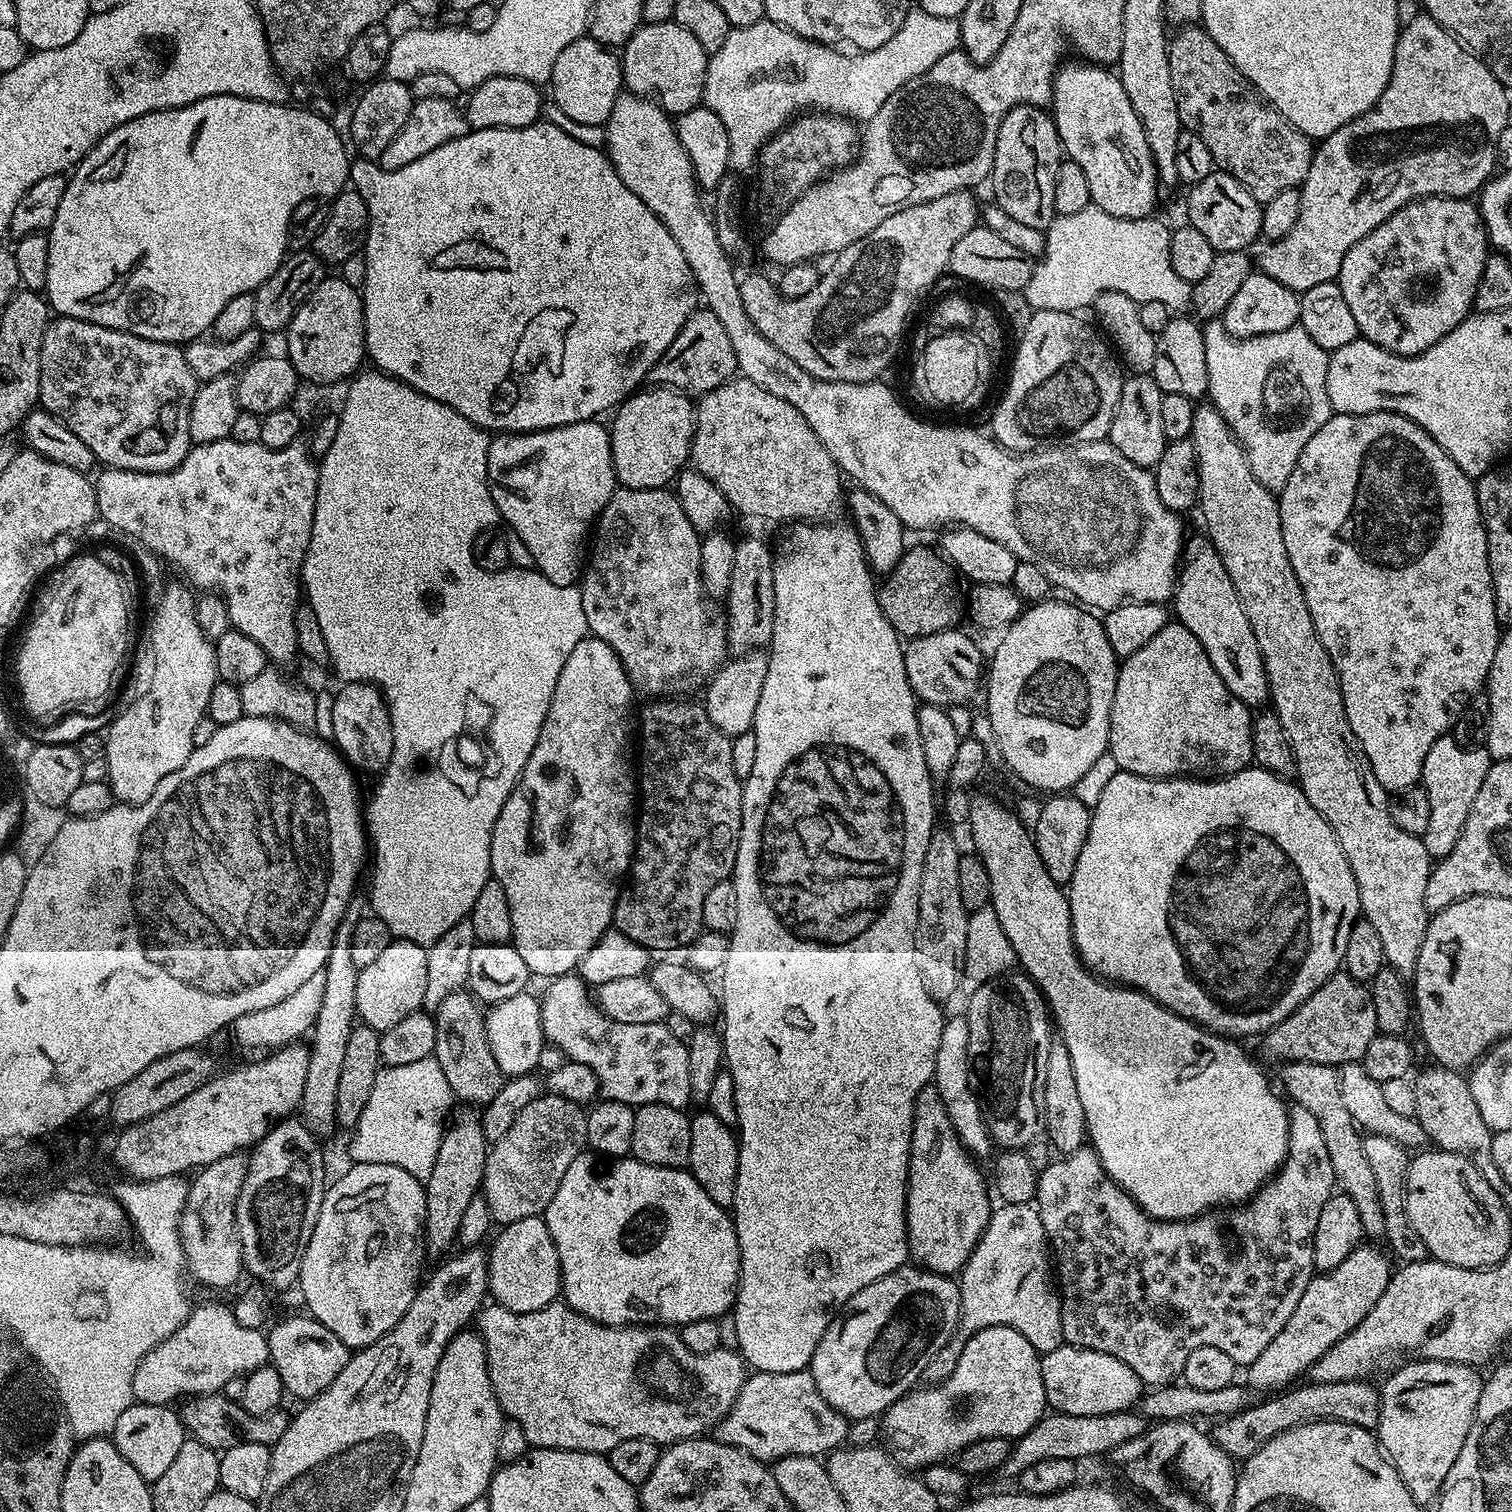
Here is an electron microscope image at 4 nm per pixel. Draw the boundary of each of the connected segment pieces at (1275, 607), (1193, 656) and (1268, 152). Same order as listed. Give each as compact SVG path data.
M1200 402L1195 405L1190 439L1192 445L1196 447L1196 457L1198 458L1198 490L1200 491L1198 512L1204 515L1204 524L1208 527L1206 535L1218 550L1218 554L1222 558L1222 566L1226 566L1226 574L1230 574L1230 582L1234 582L1234 590L1246 610L1246 618L1250 618L1250 630L1254 630L1254 638L1258 638L1258 650L1262 650L1262 662L1266 666L1266 674L1268 675L1270 704L1276 716L1282 722L1286 734L1290 734L1290 746L1294 750L1294 762L1296 763L1295 779L1298 781L1300 789L1306 794L1306 798L1310 798L1310 806L1314 806L1314 810L1318 810L1318 814L1322 814L1322 818L1326 818L1326 822L1334 830L1334 834L1342 846L1342 854L1346 854L1346 862L1350 862L1350 870L1354 870L1354 882L1358 882L1358 894L1360 895L1360 911L1363 919L1368 920L1370 926L1374 926L1375 932L1382 941L1382 954L1384 955L1385 965L1393 968L1400 976L1405 978L1415 977L1418 954L1422 950L1422 938L1426 938L1426 930L1430 919L1430 913L1426 910L1426 882L1430 878L1434 867L1433 857L1429 856L1421 837L1414 834L1406 834L1406 830L1398 830L1398 826L1394 826L1394 818L1390 818L1390 810L1388 809L1389 793L1384 791L1383 786L1378 782L1378 778L1374 778L1374 770L1370 766L1370 762L1366 758L1358 738L1354 738L1354 730L1350 730L1350 722L1346 718L1346 710L1340 693L1340 677L1336 668L1332 665L1332 659L1326 654L1326 650L1314 630L1314 622L1310 618L1310 610L1306 606L1304 591L1294 574L1294 566L1290 566L1290 558L1286 554L1286 542L1282 542L1282 518L1280 517L1279 499L1269 488L1262 486L1262 482L1258 482L1258 478L1254 478L1254 470L1250 470L1250 462L1247 454L1244 453L1244 447L1240 445L1236 435L1230 430L1230 426L1222 418L1220 411L1211 402Z
M1169 622L1142 646L1142 650L1123 657L1116 674L1116 685L1114 686L1114 702L1110 710L1110 730L1108 731L1108 751L1114 754L1114 762L1118 762L1121 772L1129 772L1135 776L1150 776L1153 778L1223 778L1232 776L1235 772L1242 771L1253 763L1252 759L1252 721L1253 713L1248 705L1243 704L1230 690L1226 690L1226 682L1218 678L1218 670L1206 658L1206 650L1202 650L1202 642L1186 630L1186 626L1179 622Z
M1184 26L1177 32L1168 45L1168 61L1181 125L1198 134L1210 149L1213 165L1229 172L1261 205L1282 190L1299 188L1310 170L1313 141L1262 99L1205 28Z

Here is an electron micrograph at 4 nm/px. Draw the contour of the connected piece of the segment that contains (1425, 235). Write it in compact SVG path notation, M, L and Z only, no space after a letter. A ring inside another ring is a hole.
M1427 196L1402 206L1382 226L1359 240L1342 258L1338 283L1363 339L1399 356L1417 356L1446 338L1473 311L1478 278L1482 278L1489 254L1488 231L1479 207L1471 199Z

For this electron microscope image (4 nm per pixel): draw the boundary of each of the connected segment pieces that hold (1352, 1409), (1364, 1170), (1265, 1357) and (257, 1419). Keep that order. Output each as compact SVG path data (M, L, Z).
M1351 1380L1350 1382L1338 1382L1338 1383L1311 1383L1306 1382L1303 1384L1295 1385L1282 1393L1273 1395L1276 1396L1270 1400L1266 1400L1260 1404L1253 1403L1251 1406L1243 1408L1241 1412L1236 1412L1233 1416L1225 1416L1223 1419L1219 1421L1220 1424L1216 1429L1211 1429L1210 1435L1213 1440L1216 1441L1217 1446L1219 1446L1222 1450L1226 1450L1226 1454L1231 1456L1233 1460L1237 1462L1243 1462L1248 1459L1249 1456L1252 1456L1258 1449L1263 1446L1267 1440L1270 1438L1274 1438L1278 1434L1282 1434L1286 1430L1290 1430L1294 1426L1298 1426L1299 1424L1311 1424L1313 1420L1337 1420L1338 1422L1346 1422L1350 1426L1362 1426L1363 1428L1367 1428L1369 1430L1375 1430L1378 1426L1378 1418L1380 1417L1380 1394L1379 1389L1376 1386L1372 1386L1372 1382L1368 1380Z
M1297 1060L1281 1063L1279 1068L1280 1080L1284 1083L1283 1091L1286 1096L1286 1091L1288 1091L1287 1099L1296 1100L1292 1102L1301 1108L1310 1110L1310 1114L1318 1118L1318 1126L1322 1126L1323 1140L1326 1142L1326 1154L1330 1154L1330 1166L1334 1166L1336 1188L1343 1195L1348 1196L1350 1202L1354 1202L1365 1237L1383 1237L1384 1219L1382 1218L1382 1202L1378 1202L1378 1182L1374 1182L1370 1162L1366 1162L1361 1131L1350 1118L1350 1114L1346 1114L1346 1106L1342 1106L1336 1077L1337 1069L1330 1064L1298 1062Z
M1361 1243L1352 1251L1350 1258L1338 1262L1334 1270L1313 1275L1286 1326L1282 1326L1282 1331L1272 1339L1270 1346L1266 1346L1266 1350L1262 1350L1262 1354L1247 1365L1246 1384L1249 1389L1257 1388L1264 1392L1267 1388L1284 1390L1295 1385L1301 1379L1299 1376L1303 1377L1309 1366L1318 1362L1318 1358L1322 1358L1330 1346L1350 1334L1350 1330L1354 1330L1358 1322L1370 1314L1374 1302L1382 1298L1382 1290L1386 1290L1394 1268L1388 1265L1389 1257L1383 1251L1380 1253L1368 1244L1371 1243Z
M210 1392L185 1399L179 1405L178 1411L185 1433L191 1439L217 1450L223 1450L242 1442L258 1442L269 1446L276 1444L278 1438L282 1438L282 1434L286 1434L290 1419L289 1413L284 1413L284 1410L261 1416L246 1414L246 1410L240 1403L231 1401L230 1398L222 1396L220 1392Z

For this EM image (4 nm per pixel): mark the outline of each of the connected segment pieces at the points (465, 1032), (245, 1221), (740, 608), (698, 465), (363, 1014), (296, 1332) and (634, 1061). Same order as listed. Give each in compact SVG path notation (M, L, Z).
M467 990L450 994L434 1010L436 1018L436 1037L434 1038L434 1058L450 1082L453 1097L464 1106L483 1106L488 1104L502 1090L505 1077L494 1062L490 1042L486 1038L484 1012L475 996Z
M285 1118L262 1137L248 1156L246 1178L236 1203L243 1271L269 1289L293 1287L299 1281L302 1258L326 1191L320 1144L303 1119Z
M756 536L737 543L734 550L734 570L730 570L730 586L726 597L726 627L728 650L736 656L764 650L771 645L774 630L774 548Z
M733 378L712 392L699 397L696 409L696 429L692 435L691 467L696 468L728 500L733 509L757 516L760 520L792 520L791 522L824 522L842 504L840 467L830 458L830 450L818 442L818 434L810 430L810 422L782 398L754 386L754 382Z
M394 938L377 960L359 969L356 987L356 1014L359 1023L382 1033L390 1030L390 1026L402 1022L406 1014L414 1014L424 1008L427 953L428 949L423 944Z
M301 1314L301 1316L288 1316L280 1320L272 1329L267 1329L268 1359L271 1367L278 1370L278 1378L282 1378L285 1393L289 1397L297 1396L300 1402L313 1400L346 1366L350 1355L350 1349L345 1346L322 1322L315 1320L313 1316Z
M569 974L567 976L557 976L551 981L552 984L540 996L540 1009L542 1010L542 1030L544 1031L544 1039L549 1045L552 1044L560 1052L565 1052L565 1057L574 1062L582 1062L582 1066L590 1066L590 1070L594 1070L594 1074L598 1078L598 1086L600 1087L599 1095L606 1100L614 1102L622 1102L623 1104L631 1104L639 1106L641 1104L665 1104L666 1106L674 1106L675 1108L687 1109L692 1100L692 1091L690 1090L690 1058L688 1057L688 1045L683 1040L674 1038L674 1034L670 1034L667 1023L663 1024L647 1024L646 1026L630 1026L630 1022L614 1022L608 1015L597 1006L593 993L590 991L589 985L580 979L579 975Z

